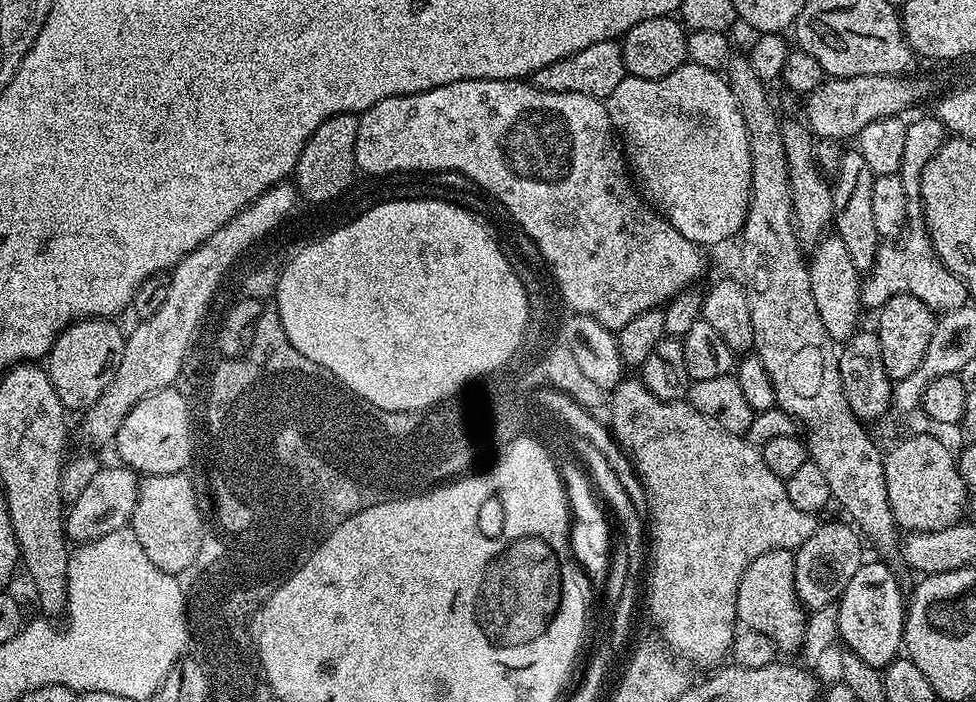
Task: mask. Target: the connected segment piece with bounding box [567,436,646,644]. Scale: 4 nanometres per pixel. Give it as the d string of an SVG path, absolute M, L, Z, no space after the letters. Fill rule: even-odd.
M575 436L575 438L568 440L567 445L569 446L569 449L574 450L572 451L573 455L591 478L594 490L603 500L605 507L612 515L613 521L615 522L616 520L624 542L626 566L630 575L625 578L620 588L616 606L612 612L612 632L615 635L615 640L622 644L627 640L630 634L632 618L638 600L638 580L635 576L638 575L639 572L641 575L646 564L646 528L644 520L642 514L635 509L635 505L632 504L630 496L628 496L621 483L618 481L616 474L610 469L610 465L608 465L608 461L604 459L604 455L602 455L591 442L588 442L586 438Z

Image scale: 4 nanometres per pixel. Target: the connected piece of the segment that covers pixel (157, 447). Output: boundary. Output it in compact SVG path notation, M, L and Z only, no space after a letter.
M173 386L142 398L142 402L138 402L138 406L126 414L126 422L122 422L116 435L114 449L120 455L119 463L123 467L150 477L184 472L193 461L193 443L194 425L190 401Z

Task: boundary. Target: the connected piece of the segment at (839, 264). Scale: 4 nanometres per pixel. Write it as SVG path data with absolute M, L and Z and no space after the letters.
M835 234L825 235L817 240L811 249L808 260L810 274L810 294L814 294L814 306L818 306L818 315L822 318L822 326L830 334L830 338L843 342L858 331L856 324L860 320L862 305L860 303L860 286L862 274L854 266L854 258L842 242L842 238Z

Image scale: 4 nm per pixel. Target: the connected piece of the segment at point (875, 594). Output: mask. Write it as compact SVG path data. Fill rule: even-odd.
M865 562L858 574L846 582L846 590L838 601L839 639L849 651L858 654L862 662L883 670L892 660L901 655L904 643L905 593L900 593L896 576L884 564Z

